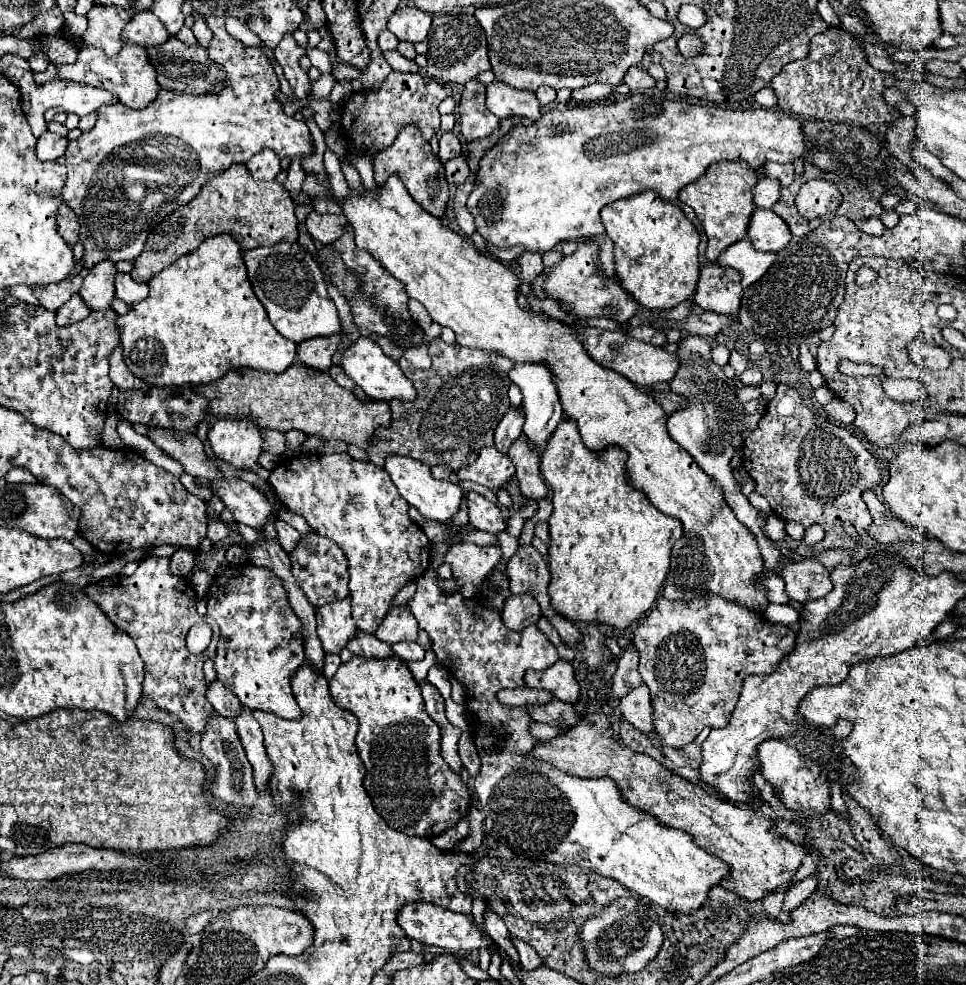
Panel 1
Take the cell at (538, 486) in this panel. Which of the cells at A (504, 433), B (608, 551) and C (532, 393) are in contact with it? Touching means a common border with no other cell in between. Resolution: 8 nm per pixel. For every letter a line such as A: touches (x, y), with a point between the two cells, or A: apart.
A: touches (512, 442)
B: touches (539, 468)
C: touches (530, 444)

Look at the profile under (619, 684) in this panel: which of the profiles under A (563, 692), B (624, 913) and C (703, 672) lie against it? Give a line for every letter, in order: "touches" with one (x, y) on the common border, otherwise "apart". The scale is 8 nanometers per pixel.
A: apart
B: apart
C: touches (638, 661)

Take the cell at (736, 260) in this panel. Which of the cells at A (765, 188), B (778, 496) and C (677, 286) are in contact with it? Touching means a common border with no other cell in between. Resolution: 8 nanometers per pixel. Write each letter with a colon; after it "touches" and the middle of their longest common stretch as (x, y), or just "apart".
A: apart
B: apart
C: apart

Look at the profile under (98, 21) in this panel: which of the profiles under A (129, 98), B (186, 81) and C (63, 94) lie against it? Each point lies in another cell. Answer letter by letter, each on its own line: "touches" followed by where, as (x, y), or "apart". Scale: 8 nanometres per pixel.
A: touches (102, 50)
B: apart
C: apart

